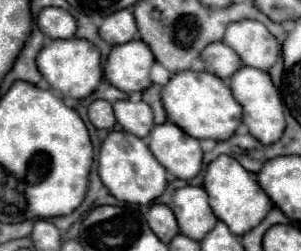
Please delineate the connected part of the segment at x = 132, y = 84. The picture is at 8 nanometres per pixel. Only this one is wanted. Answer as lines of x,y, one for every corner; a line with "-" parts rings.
143,40
113,46
105,62
105,78
123,92
143,92
151,86
149,70
155,58

